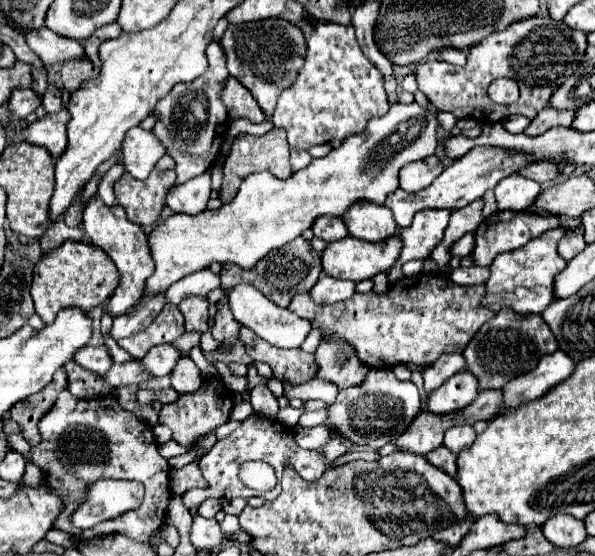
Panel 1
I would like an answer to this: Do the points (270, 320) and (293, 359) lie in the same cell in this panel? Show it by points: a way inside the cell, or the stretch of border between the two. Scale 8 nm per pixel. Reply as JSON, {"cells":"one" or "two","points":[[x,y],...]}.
{"cells":"two","points":[[255,334],[257,335],[257,337],[262,338],[262,340],[265,340],[266,342],[269,342],[272,346],[275,346],[276,348],[301,348]]}

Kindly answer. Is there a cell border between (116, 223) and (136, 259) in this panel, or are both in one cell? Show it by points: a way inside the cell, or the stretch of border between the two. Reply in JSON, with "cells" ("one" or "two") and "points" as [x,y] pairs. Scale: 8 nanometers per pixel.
{"cells":"one","points":[[133,258]]}

